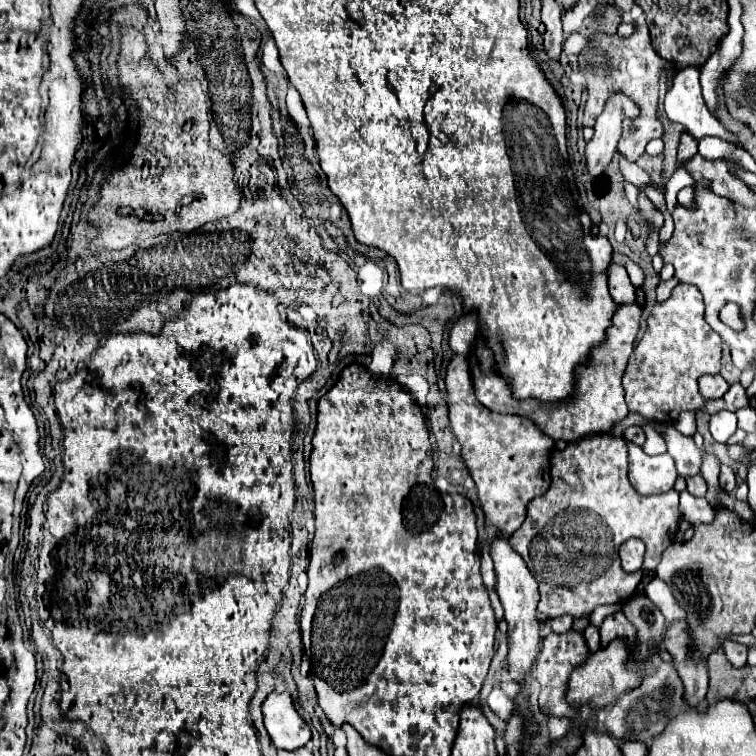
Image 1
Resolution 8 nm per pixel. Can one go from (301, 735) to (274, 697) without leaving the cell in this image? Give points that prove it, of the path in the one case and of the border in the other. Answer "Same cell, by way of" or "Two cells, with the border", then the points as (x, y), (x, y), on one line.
Same cell, by way of (302, 736), (297, 740)

